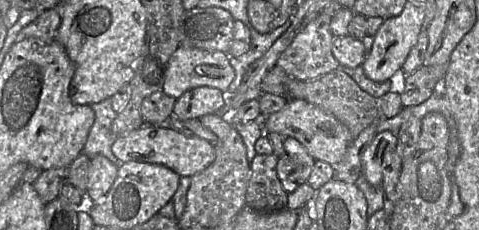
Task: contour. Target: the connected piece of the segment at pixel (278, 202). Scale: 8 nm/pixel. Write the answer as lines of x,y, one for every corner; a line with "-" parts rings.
257,154
251,162
246,205
256,212
273,213
287,208
288,193
277,174
278,156

